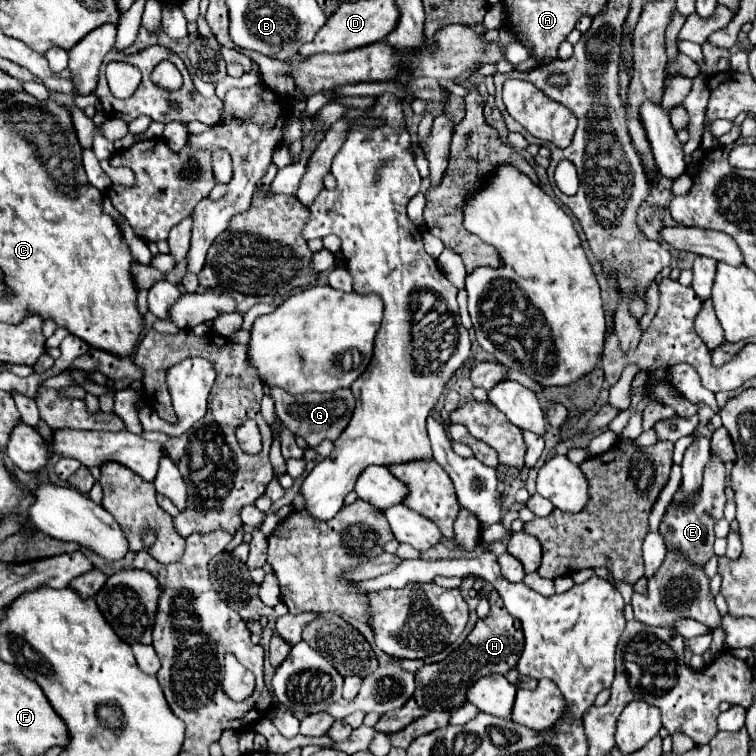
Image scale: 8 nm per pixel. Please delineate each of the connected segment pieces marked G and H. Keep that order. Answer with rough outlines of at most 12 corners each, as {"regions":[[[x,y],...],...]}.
{"regions":[[[273,388],[277,418],[309,446],[337,440],[355,398]],[[495,590],[487,618],[453,654],[415,674],[403,708],[377,732],[393,734],[431,710],[465,704],[487,674],[515,672],[521,624]]]}

